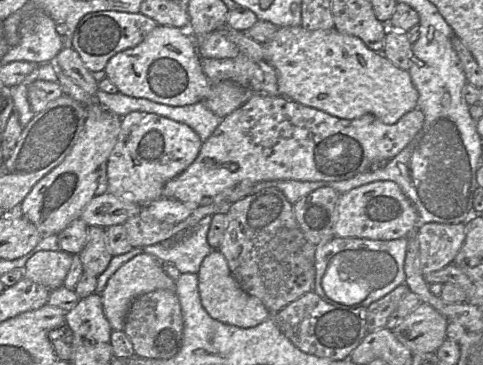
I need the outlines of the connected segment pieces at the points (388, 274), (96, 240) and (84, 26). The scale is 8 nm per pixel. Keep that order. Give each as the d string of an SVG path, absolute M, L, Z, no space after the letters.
M334 237L316 246L314 292L326 301L368 307L405 283L407 247L407 237L394 240Z
M100 226L88 228L87 242L79 257L86 273L99 276L107 269L113 256L106 248L105 228Z
M99 11L87 14L78 23L72 46L80 55L85 67L92 73L105 69L107 62L117 53L140 44L158 24L139 13Z

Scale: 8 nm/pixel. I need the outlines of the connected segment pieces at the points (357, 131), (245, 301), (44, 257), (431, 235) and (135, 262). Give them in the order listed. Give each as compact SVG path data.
M255 93L239 109L222 119L213 134L203 142L196 160L164 185L162 197L199 205L241 181L260 183L272 180L348 180L369 171L375 161L391 160L397 156L414 139L423 124L424 113L419 108L406 113L397 123L387 125L371 114L359 119L342 119L280 95Z
M213 250L205 257L197 275L202 305L215 320L239 328L252 328L272 317L271 312L258 298L248 294L238 284L219 250Z
M62 250L37 252L26 263L25 277L49 289L56 289L63 286L72 260L73 255Z
M421 224L418 229L419 260L427 276L452 264L466 237L466 225Z
M143 252L122 265L108 280L100 294L102 307L112 330L124 330L126 317L133 300L155 290L175 290L174 281L165 271L165 265L155 256Z

